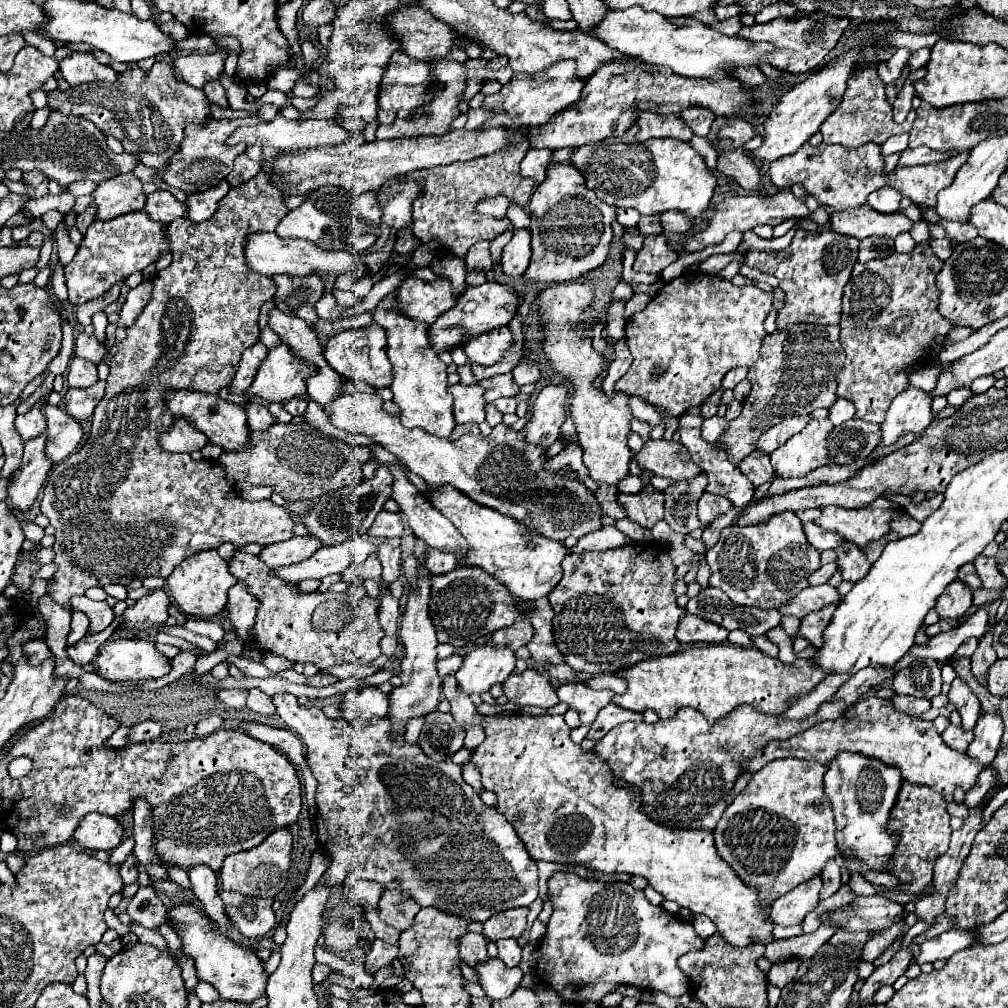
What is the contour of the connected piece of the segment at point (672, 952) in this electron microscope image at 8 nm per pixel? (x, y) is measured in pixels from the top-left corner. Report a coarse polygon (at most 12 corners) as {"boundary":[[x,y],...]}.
{"boundary":[[547,880],[537,974],[563,1000],[689,992],[693,924],[627,882]]}

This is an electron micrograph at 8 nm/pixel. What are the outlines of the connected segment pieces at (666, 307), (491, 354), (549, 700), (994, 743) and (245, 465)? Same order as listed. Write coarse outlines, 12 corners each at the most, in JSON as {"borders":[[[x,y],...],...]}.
{"borders":[[[689,272],[625,326],[615,390],[671,416],[759,360],[773,294]],[[509,326],[463,342],[469,360],[483,366],[501,362],[513,348]],[[533,668],[511,674],[507,700],[519,706],[551,708],[557,694]],[[981,712],[967,754],[985,768],[1003,734],[1001,714]],[[307,422],[221,452],[231,484],[313,500],[361,482],[367,446]]]}

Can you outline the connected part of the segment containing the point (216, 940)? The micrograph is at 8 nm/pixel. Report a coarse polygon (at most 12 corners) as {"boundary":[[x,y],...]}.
{"boundary":[[195,904],[169,910],[183,954],[223,1000],[251,1004],[269,974]]}

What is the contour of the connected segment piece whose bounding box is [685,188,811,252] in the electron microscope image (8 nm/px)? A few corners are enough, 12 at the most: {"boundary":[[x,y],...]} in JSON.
{"boundary":[[789,188],[725,198],[685,252],[721,244],[733,230],[809,218]]}

